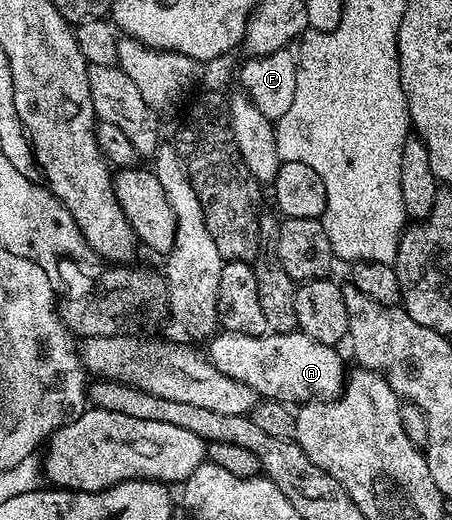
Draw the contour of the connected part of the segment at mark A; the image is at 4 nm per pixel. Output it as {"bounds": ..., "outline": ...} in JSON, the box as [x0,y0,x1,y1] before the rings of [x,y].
{"bounds":[205,329,345,405],"outline":[[[298,329],[284,335],[268,333],[257,337],[220,330],[205,347],[207,358],[221,373],[249,385],[264,400],[286,405],[338,399],[342,395],[345,370],[337,352],[335,347],[313,341]]]}

